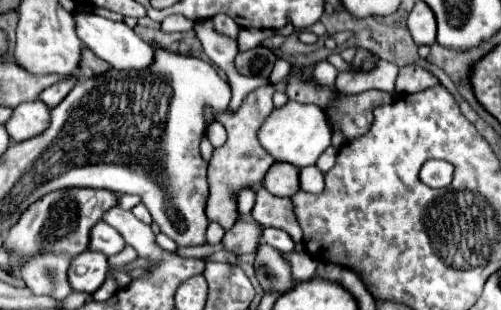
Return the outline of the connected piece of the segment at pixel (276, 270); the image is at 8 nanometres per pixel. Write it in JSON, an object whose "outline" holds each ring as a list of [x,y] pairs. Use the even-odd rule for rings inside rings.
{"outline":[[[264,242],[256,248],[256,260],[254,260],[254,274],[264,290],[264,294],[284,294],[292,290],[294,278],[290,272],[290,262],[284,258],[284,254]]]}

